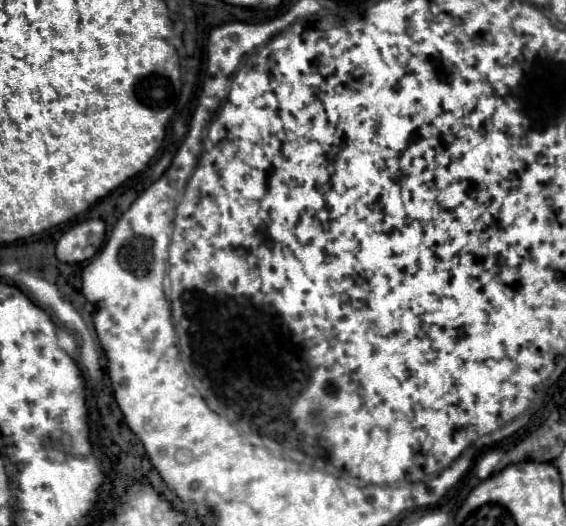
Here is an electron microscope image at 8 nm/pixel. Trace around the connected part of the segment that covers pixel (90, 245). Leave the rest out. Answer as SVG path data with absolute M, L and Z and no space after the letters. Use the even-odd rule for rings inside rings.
M88 219L68 229L56 243L56 257L64 263L84 263L92 259L106 237L106 223L102 219Z

